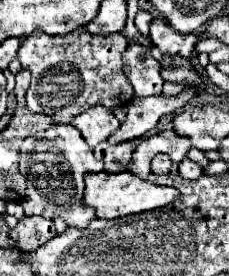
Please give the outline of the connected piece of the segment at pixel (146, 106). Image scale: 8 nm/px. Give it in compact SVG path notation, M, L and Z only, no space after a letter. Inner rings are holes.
M186 89L180 95L166 97L166 95L156 95L156 97L144 97L144 99L132 99L128 103L128 115L120 129L108 137L110 143L124 143L130 139L146 137L158 123L158 119L166 113L174 113L176 109L188 105L196 97L196 89Z

